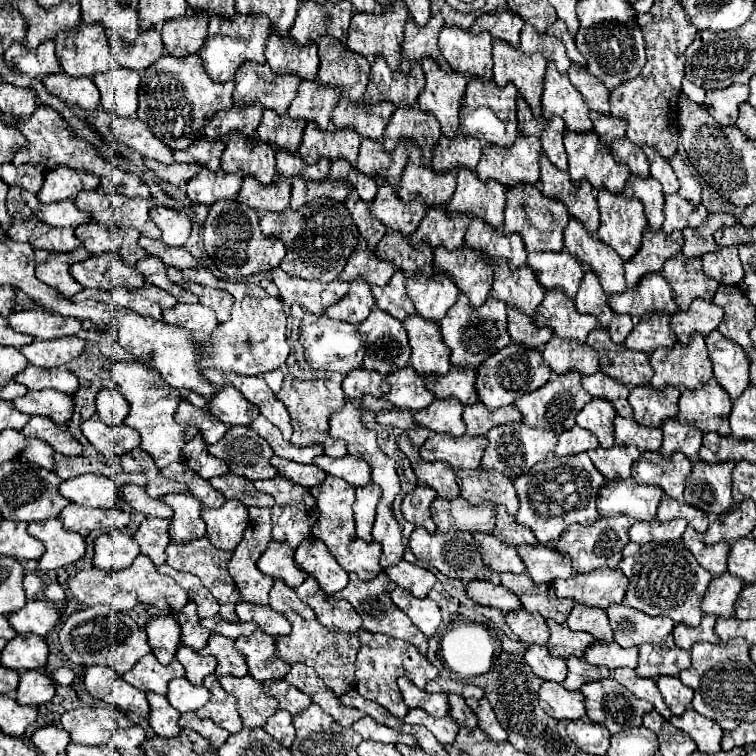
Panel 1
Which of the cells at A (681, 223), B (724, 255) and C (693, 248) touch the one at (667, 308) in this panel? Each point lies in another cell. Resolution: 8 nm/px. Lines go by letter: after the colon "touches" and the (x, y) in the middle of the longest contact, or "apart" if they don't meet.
A: apart
B: apart
C: apart

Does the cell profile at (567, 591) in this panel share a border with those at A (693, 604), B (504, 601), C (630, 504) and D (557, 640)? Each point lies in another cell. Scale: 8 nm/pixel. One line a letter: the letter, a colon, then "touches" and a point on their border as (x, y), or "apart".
A: touches (627, 585)
B: apart
C: apart
D: apart

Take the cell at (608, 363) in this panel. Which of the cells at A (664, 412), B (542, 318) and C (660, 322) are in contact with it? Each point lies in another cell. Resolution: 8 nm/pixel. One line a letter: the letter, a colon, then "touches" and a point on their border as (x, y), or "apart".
A: touches (640, 386)
B: touches (589, 333)
C: touches (635, 350)

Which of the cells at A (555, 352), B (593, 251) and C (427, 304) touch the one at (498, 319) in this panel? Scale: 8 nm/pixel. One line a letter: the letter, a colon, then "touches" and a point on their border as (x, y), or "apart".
A: apart
B: apart
C: touches (450, 308)

